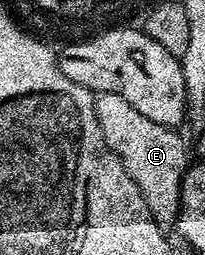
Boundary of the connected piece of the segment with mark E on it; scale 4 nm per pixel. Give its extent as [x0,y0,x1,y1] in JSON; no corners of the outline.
[94,93,188,226]

